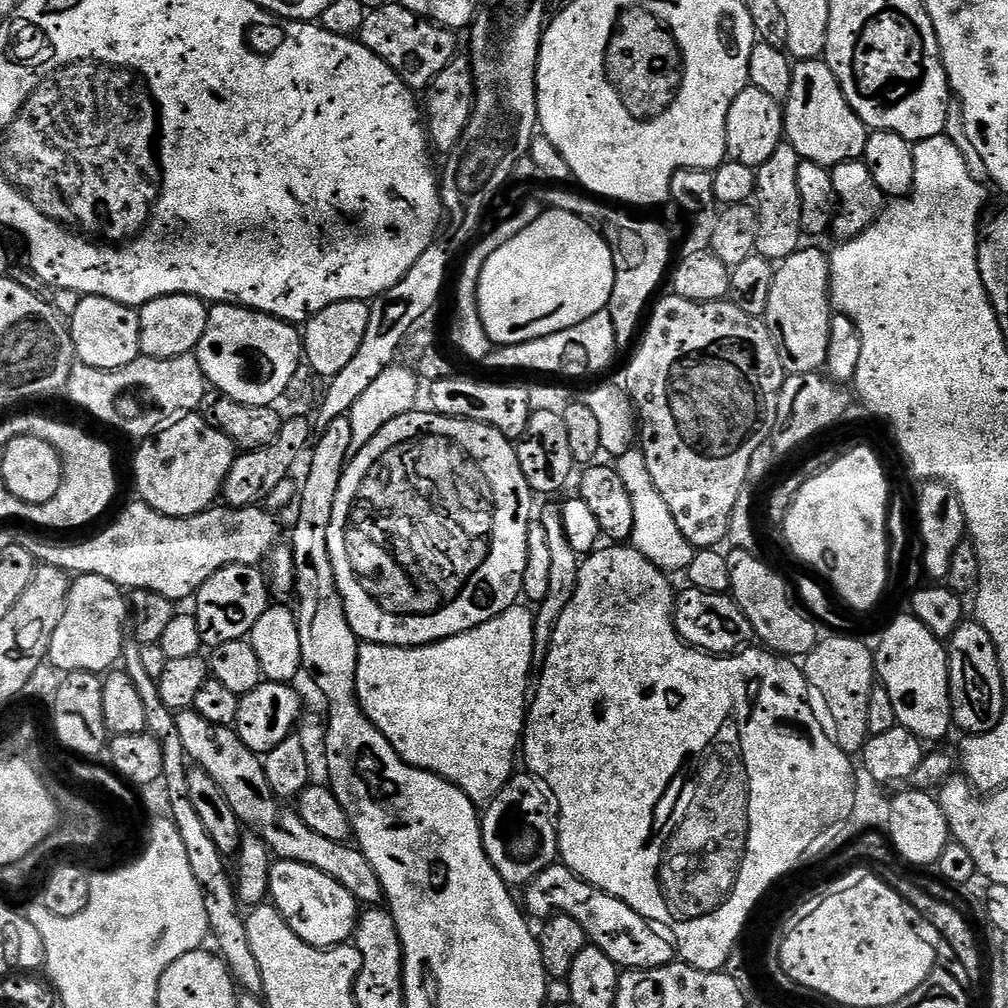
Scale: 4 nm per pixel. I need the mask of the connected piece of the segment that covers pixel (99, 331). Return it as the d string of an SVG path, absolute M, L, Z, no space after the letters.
M85 296L77 301L70 319L70 331L72 344L76 347L76 359L83 367L113 372L122 366L130 366L130 362L142 355L140 313L137 309L101 296Z

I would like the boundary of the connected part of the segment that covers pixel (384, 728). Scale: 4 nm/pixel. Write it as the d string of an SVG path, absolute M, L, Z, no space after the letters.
M517 602L502 614L490 618L490 622L486 622L474 630L466 630L457 636L440 640L437 644L423 644L417 648L399 648L393 644L369 644L364 642L356 650L356 698L360 701L360 707L368 715L368 721L386 737L390 746L394 746L396 753L407 764L412 765L413 768L421 768L423 772L433 772L443 780L449 780L450 783L461 788L473 802L481 802L480 800L491 802L495 800L497 794L506 786L508 779L514 775L515 768L512 767L515 766L516 760L518 764L518 749L521 747L524 734L524 717L530 703L528 671L532 668L532 656L537 655L536 643L534 642L536 618L533 609L523 608L523 606L528 607Z

